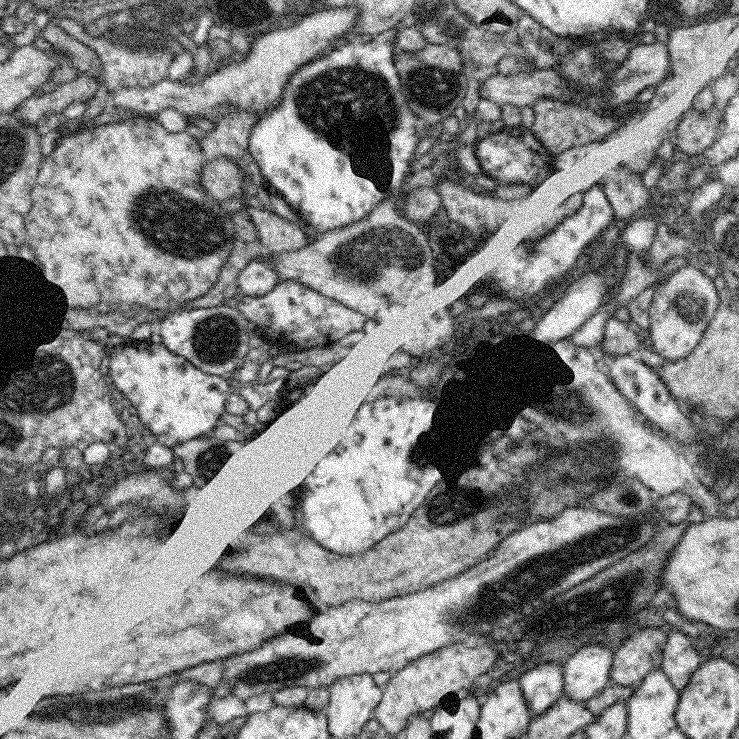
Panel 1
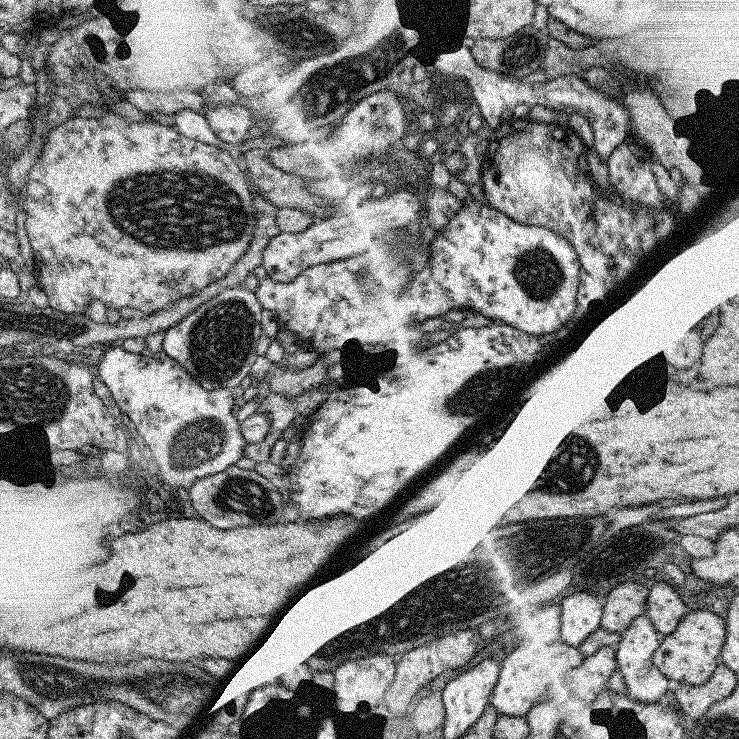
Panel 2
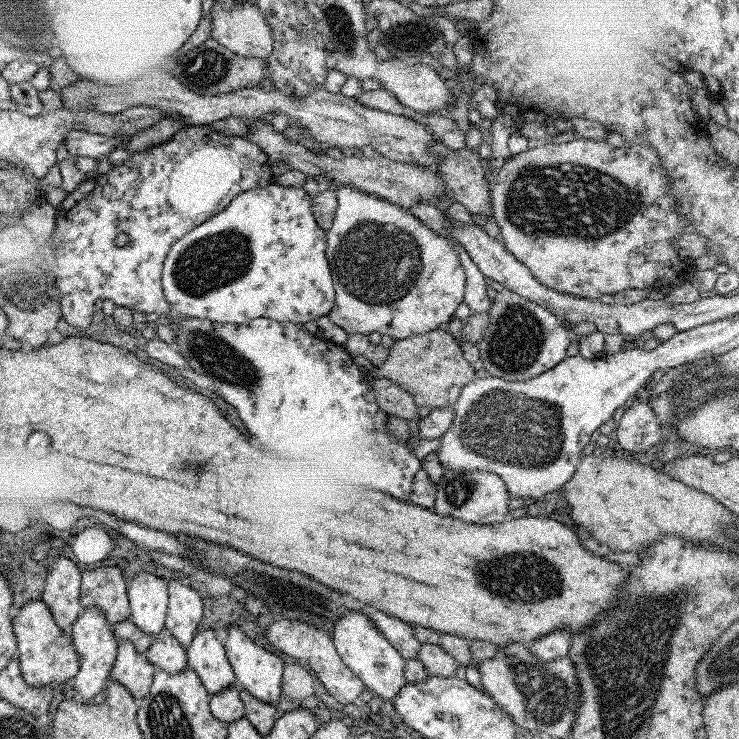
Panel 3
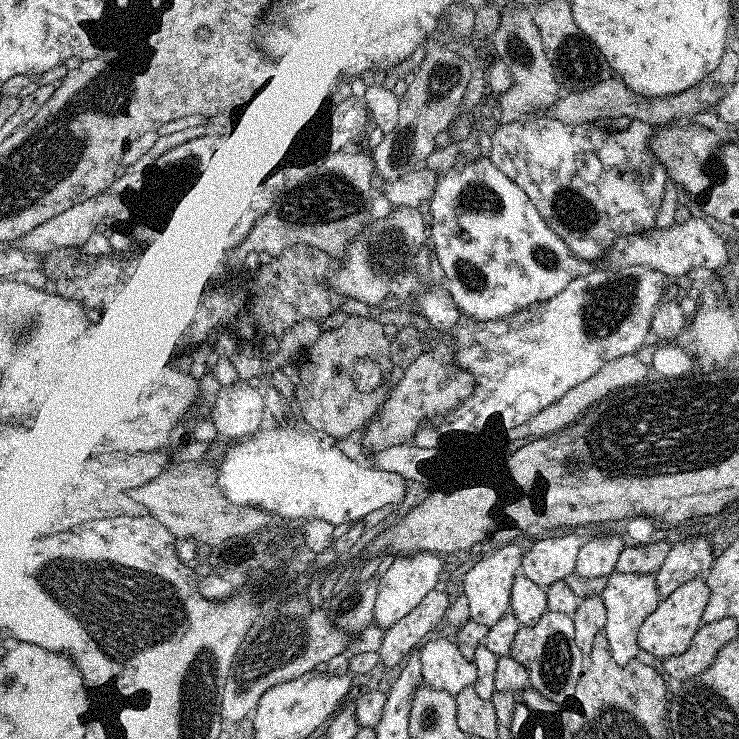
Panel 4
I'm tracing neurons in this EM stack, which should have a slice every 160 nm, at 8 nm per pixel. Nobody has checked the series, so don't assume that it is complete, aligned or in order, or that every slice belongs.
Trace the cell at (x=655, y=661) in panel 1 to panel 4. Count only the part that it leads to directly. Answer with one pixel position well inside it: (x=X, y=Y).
(x=647, y=559)

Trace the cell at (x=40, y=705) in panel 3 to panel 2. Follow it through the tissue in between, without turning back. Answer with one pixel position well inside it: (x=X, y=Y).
(x=693, y=700)

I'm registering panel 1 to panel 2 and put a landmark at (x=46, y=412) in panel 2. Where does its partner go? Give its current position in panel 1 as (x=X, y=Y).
(x=44, y=400)

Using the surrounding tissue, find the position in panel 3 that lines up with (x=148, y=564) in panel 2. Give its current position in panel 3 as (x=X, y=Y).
(x=605, y=564)

